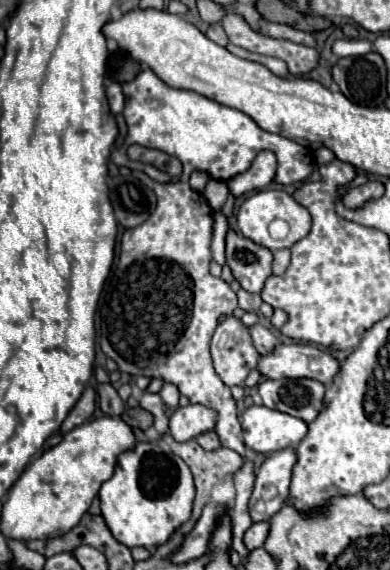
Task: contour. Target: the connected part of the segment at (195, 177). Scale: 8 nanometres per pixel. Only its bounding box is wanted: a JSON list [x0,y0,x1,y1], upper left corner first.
[189,171,209,193]

